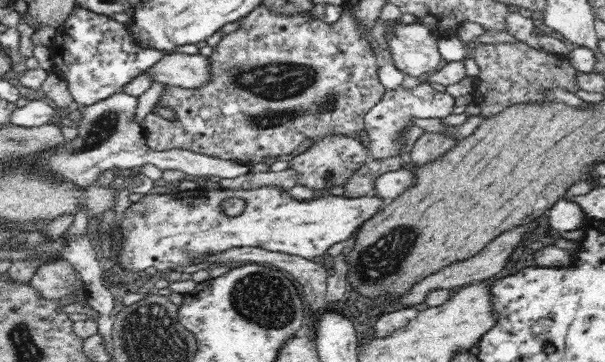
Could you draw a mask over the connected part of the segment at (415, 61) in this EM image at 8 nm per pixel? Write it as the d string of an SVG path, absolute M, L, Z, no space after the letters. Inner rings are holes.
M400 17L385 21L387 49L392 63L405 75L432 73L440 65L437 35L423 23L405 24Z

